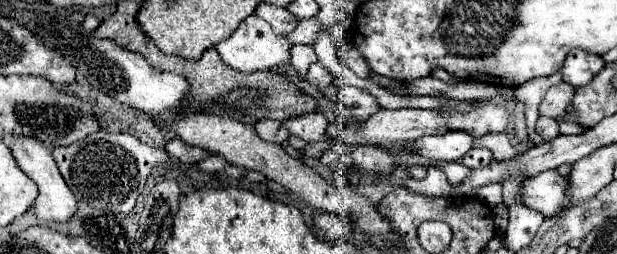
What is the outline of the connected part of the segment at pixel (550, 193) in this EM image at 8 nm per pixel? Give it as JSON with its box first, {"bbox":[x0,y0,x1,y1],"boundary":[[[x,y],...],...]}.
{"bbox":[521,170,569,218],"boundary":[[[545,170],[525,180],[525,188],[521,188],[521,200],[525,200],[529,208],[549,218],[563,208],[563,200],[567,200],[567,188],[569,182],[565,176],[561,176],[557,170]]]}

